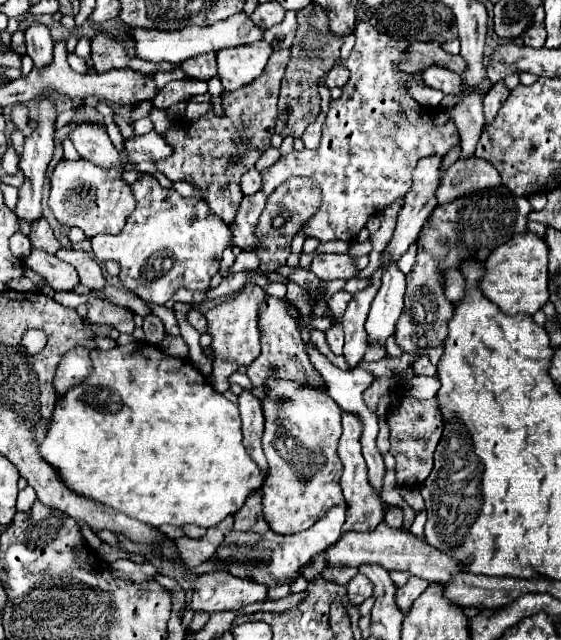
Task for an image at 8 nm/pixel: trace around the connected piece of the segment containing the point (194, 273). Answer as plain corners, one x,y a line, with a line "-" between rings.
142,174
132,188
138,206
120,234
98,234
92,238
96,260
116,260
120,264
120,282
144,302
164,306
178,288
208,290
210,278
220,270
222,252
230,244
226,222
210,210
206,200
184,198
174,188
162,188
152,174

